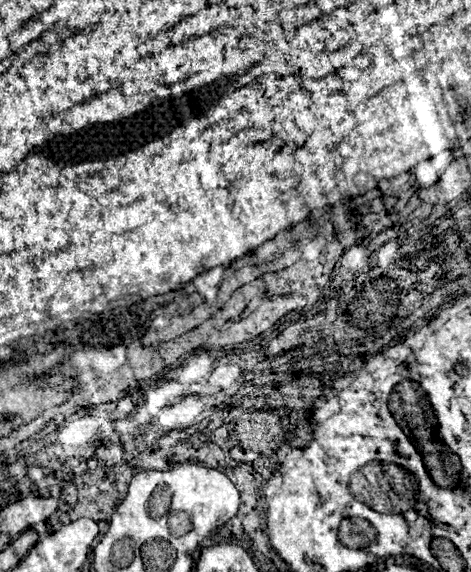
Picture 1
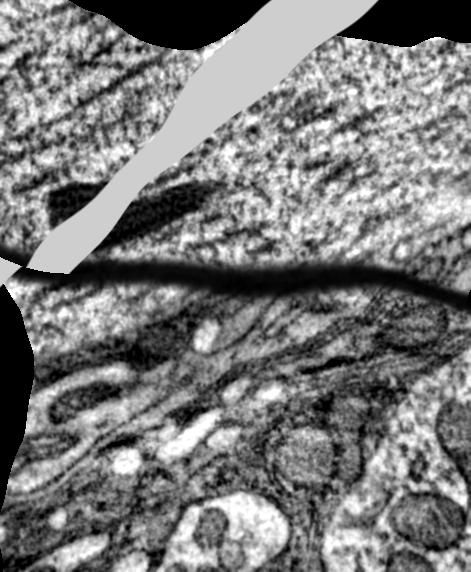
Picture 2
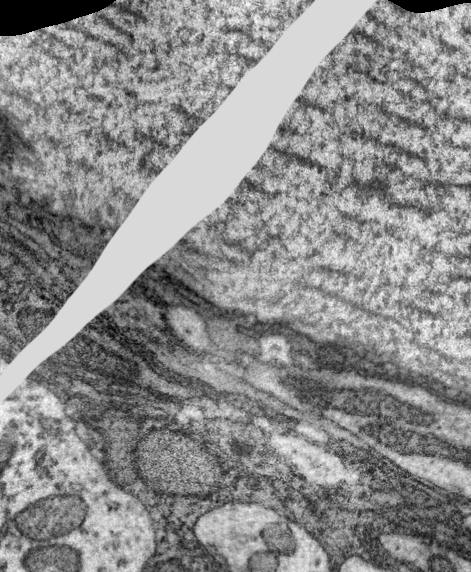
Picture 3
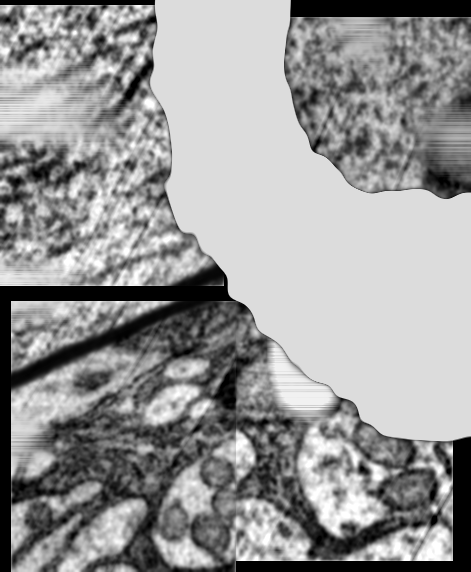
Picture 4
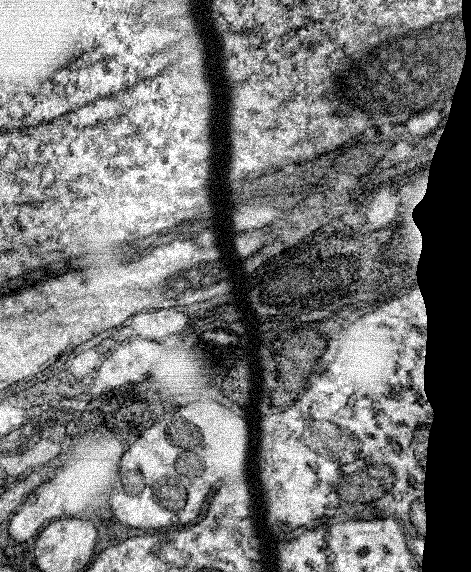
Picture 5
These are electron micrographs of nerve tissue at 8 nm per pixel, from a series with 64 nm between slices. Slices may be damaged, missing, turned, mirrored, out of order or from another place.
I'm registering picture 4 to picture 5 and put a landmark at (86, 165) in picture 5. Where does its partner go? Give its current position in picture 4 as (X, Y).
(102, 245)

